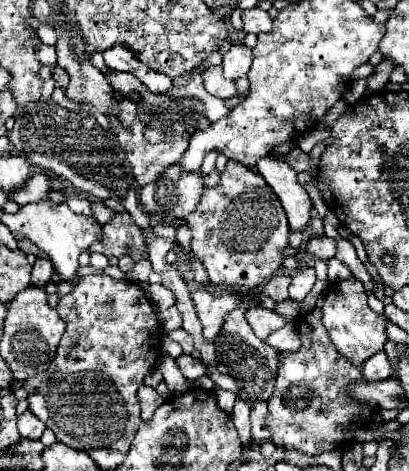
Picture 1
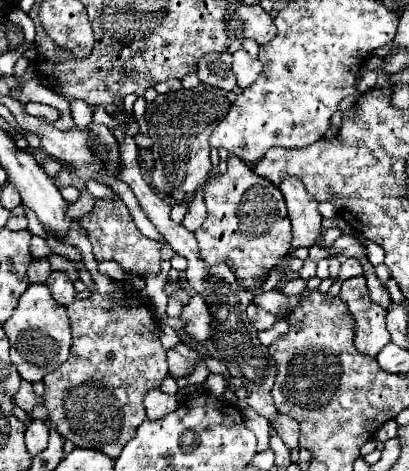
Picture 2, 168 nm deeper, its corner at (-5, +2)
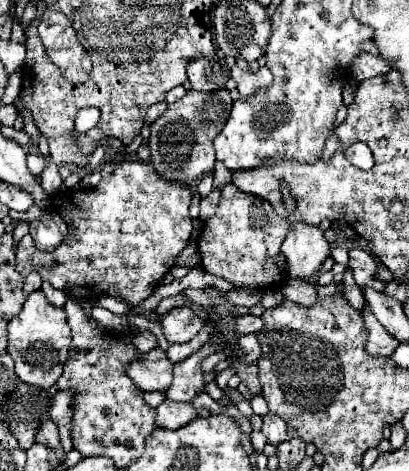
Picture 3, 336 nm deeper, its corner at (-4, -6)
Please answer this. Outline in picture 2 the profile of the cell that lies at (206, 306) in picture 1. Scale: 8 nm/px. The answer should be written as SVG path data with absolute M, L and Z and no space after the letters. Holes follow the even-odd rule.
M193 296L181 314L183 322L187 324L187 332L193 334L197 340L207 340L211 332L211 312L203 296Z

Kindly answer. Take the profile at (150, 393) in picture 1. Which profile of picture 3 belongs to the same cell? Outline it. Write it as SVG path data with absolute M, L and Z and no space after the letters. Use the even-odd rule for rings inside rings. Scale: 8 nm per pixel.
M164 400L156 408L156 426L166 428L166 430L178 430L178 428L186 426L188 422L192 422L196 416L198 414L196 414L192 404Z

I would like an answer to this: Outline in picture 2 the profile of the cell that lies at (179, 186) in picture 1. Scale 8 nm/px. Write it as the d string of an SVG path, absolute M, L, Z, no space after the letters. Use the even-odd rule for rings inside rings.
M199 84L191 90L181 88L177 92L159 94L153 102L147 104L145 122L149 126L147 132L153 140L151 150L155 156L151 186L157 192L169 196L179 204L193 200L195 192L205 184L211 172L209 134L225 118L233 102L235 102L233 92Z

